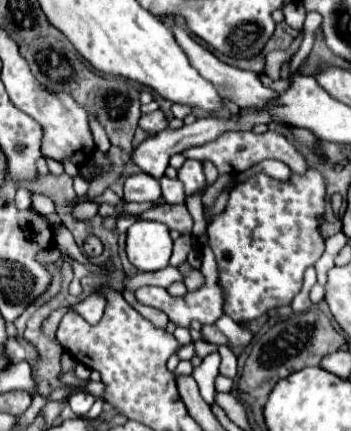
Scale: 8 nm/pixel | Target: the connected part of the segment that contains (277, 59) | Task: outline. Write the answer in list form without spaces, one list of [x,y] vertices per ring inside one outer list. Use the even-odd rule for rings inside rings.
[[[301,30],[288,50],[284,50],[284,52],[270,52],[270,54],[266,56],[266,72],[264,72],[264,74],[270,76],[272,80],[278,80],[278,78],[280,78],[280,70],[282,70],[282,66],[288,64],[288,60],[292,58],[292,54],[298,50],[298,46],[302,43],[302,38],[303,34]]]

